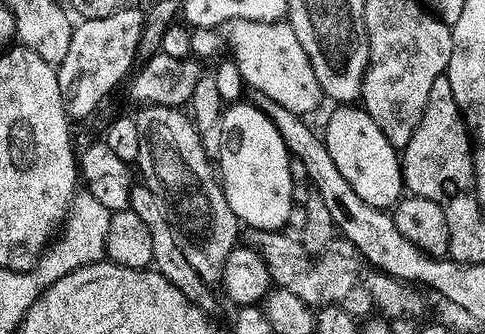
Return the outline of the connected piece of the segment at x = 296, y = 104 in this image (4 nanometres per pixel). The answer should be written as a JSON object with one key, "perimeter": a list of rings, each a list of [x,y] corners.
{"perimeter":[[[249,20],[225,21],[219,28],[200,28],[192,32],[193,55],[200,60],[212,58],[227,45],[232,48],[232,58],[239,66],[245,85],[254,88],[286,110],[301,118],[311,116],[325,101],[321,83],[314,75],[314,68],[298,36],[287,21],[258,23]]]}

